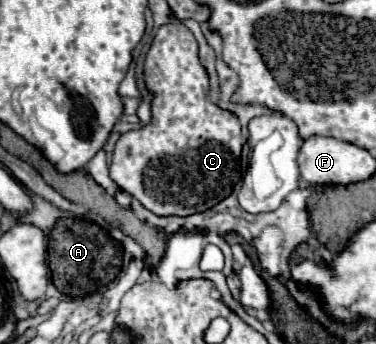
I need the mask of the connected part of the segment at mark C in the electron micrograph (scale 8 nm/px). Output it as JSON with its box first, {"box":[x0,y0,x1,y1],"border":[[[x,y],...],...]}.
{"box":[110,23,240,217],"border":[[[182,23],[162,25],[154,37],[148,51],[146,63],[146,87],[154,93],[152,99],[152,121],[138,131],[124,133],[114,149],[110,179],[120,191],[136,197],[148,211],[160,217],[186,217],[194,213],[204,213],[226,199],[234,185],[240,181],[240,123],[236,115],[222,111],[206,99],[208,75],[198,61],[198,45],[192,33]]]}

